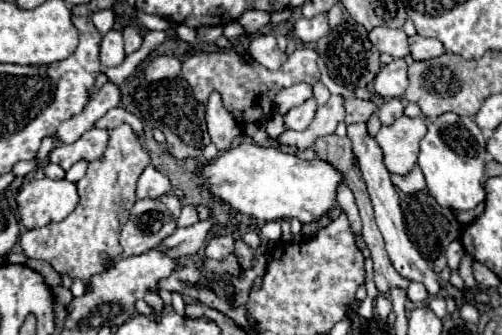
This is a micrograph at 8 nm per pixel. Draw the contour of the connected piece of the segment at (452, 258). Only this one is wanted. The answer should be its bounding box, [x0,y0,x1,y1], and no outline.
[447,241,463,271]

